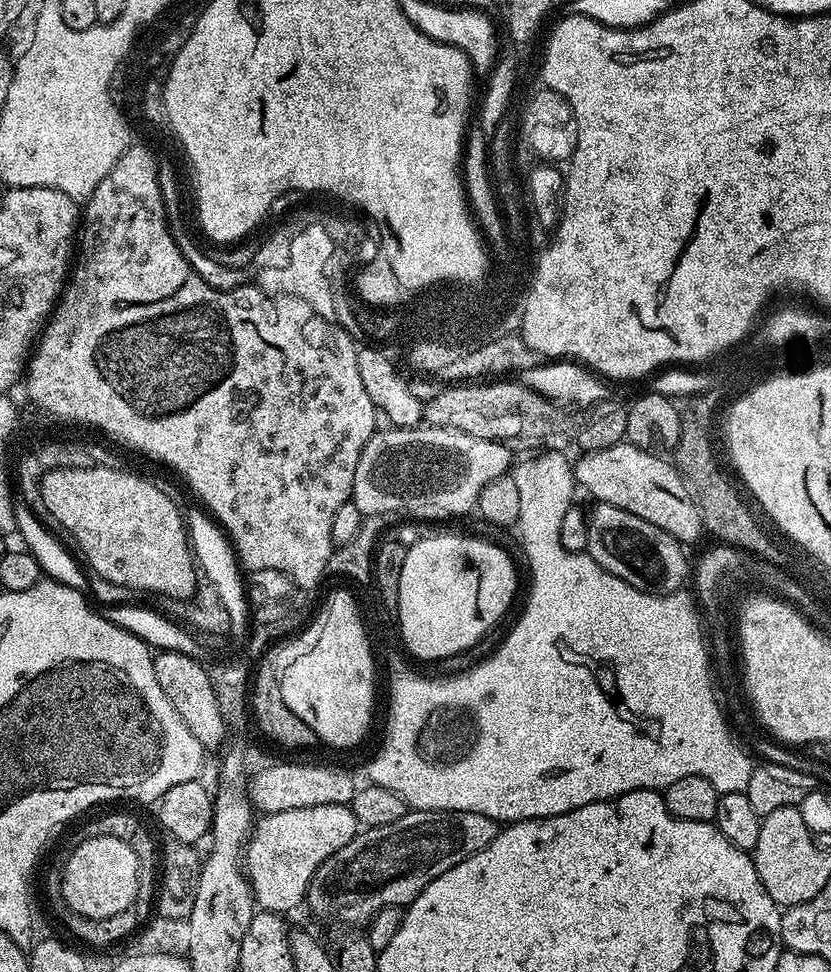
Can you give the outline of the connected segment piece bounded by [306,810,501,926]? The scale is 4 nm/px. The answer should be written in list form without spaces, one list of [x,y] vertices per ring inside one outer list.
[[[410,810],[398,822],[390,822],[386,826],[364,828],[357,831],[356,836],[342,848],[318,866],[314,878],[308,887],[306,908],[324,920],[337,920],[340,924],[367,925],[369,920],[378,914],[387,904],[407,906],[411,904],[438,874],[446,874],[458,862],[470,858],[480,852],[499,834],[501,825],[497,821],[486,818],[486,814],[473,812],[418,812]]]

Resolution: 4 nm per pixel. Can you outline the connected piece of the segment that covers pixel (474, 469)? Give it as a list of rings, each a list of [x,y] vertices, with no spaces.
[[[417,426],[382,430],[372,435],[370,442],[358,458],[358,470],[354,470],[354,486],[351,503],[358,506],[362,515],[395,514],[398,518],[411,518],[416,522],[428,520],[452,520],[464,516],[476,508],[484,487],[505,475],[513,467],[512,452],[507,443],[486,438],[474,438],[474,434],[462,434],[453,428]]]

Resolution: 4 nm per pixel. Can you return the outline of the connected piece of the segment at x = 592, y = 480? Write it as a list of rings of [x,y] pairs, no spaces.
[[[621,442],[609,448],[597,448],[583,453],[584,457],[574,464],[577,485],[584,488],[593,496],[593,501],[610,506],[618,506],[630,514],[638,514],[638,518],[646,518],[659,529],[666,530],[666,534],[675,533],[675,536],[682,536],[685,540],[690,540],[699,532],[698,518],[700,510],[696,505],[695,499],[687,485],[687,481],[680,475],[675,463],[663,460],[660,456],[655,456],[655,451],[647,448],[639,448],[629,443]]]

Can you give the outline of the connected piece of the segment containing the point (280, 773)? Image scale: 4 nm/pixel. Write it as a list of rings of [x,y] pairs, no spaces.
[[[272,764],[253,778],[252,788],[250,780],[250,799],[253,809],[260,814],[331,804],[351,805],[357,787],[350,773],[328,764]]]

